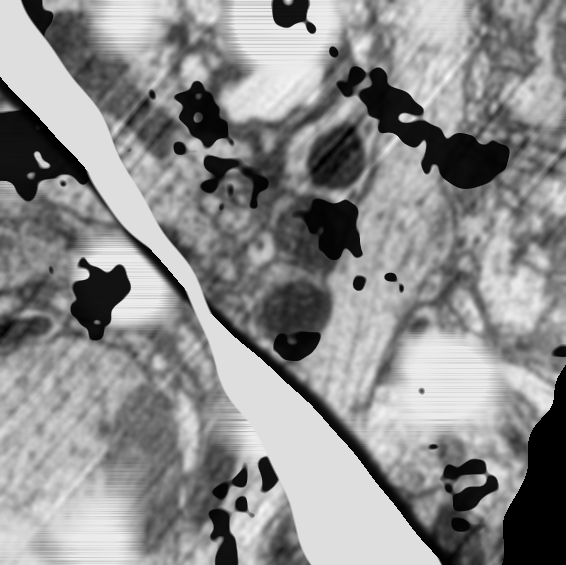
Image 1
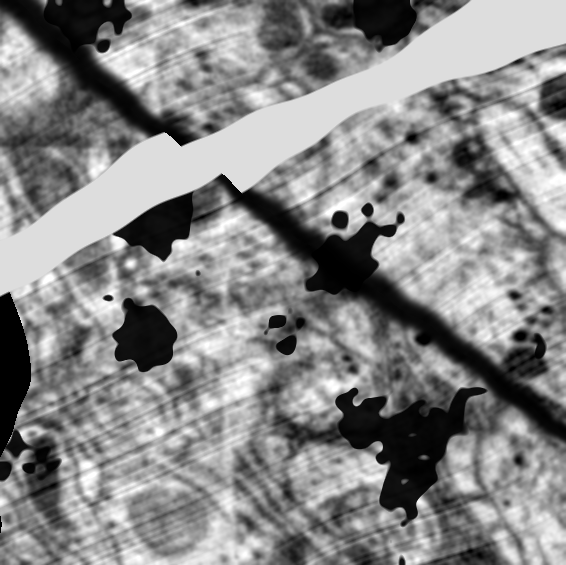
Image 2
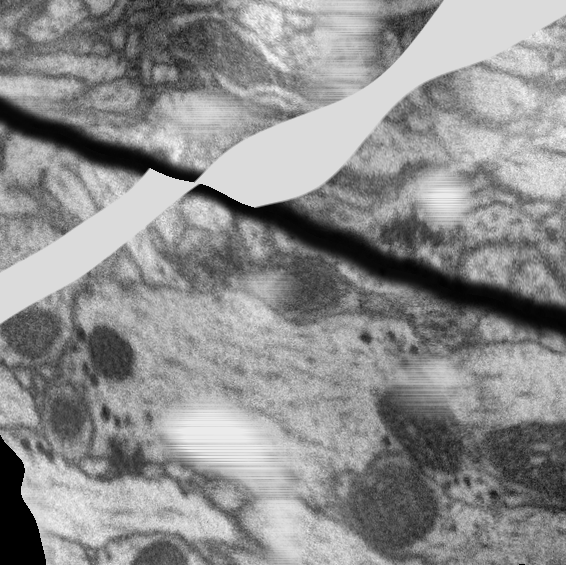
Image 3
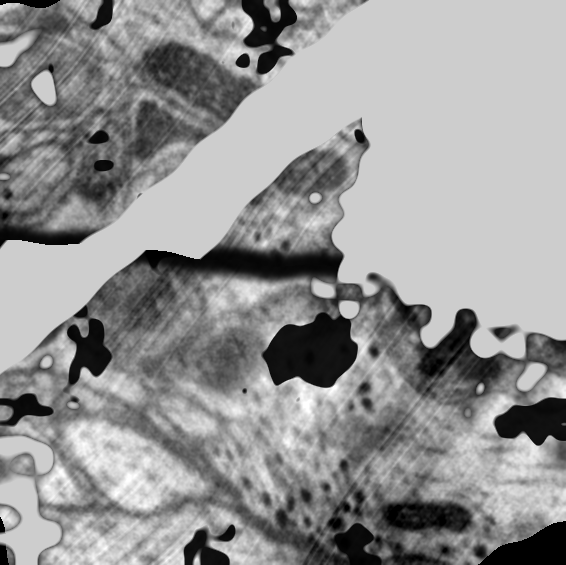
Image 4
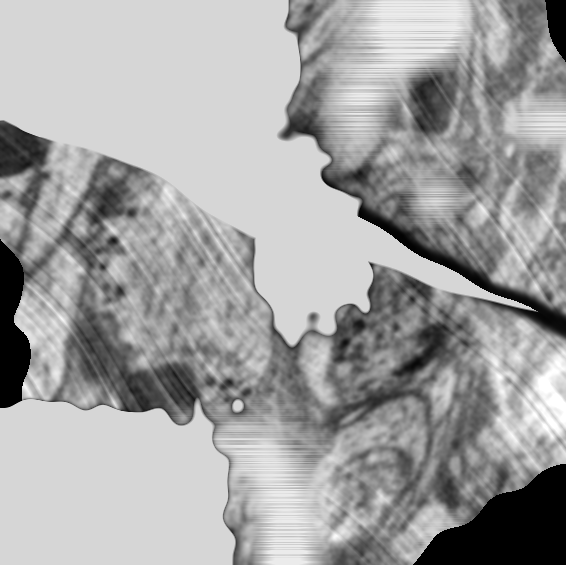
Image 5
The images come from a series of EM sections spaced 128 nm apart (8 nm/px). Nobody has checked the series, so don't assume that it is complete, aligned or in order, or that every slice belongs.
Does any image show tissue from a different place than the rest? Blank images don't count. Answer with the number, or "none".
1

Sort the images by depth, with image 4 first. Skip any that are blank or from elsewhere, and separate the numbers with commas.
4, 2, 5, 3

